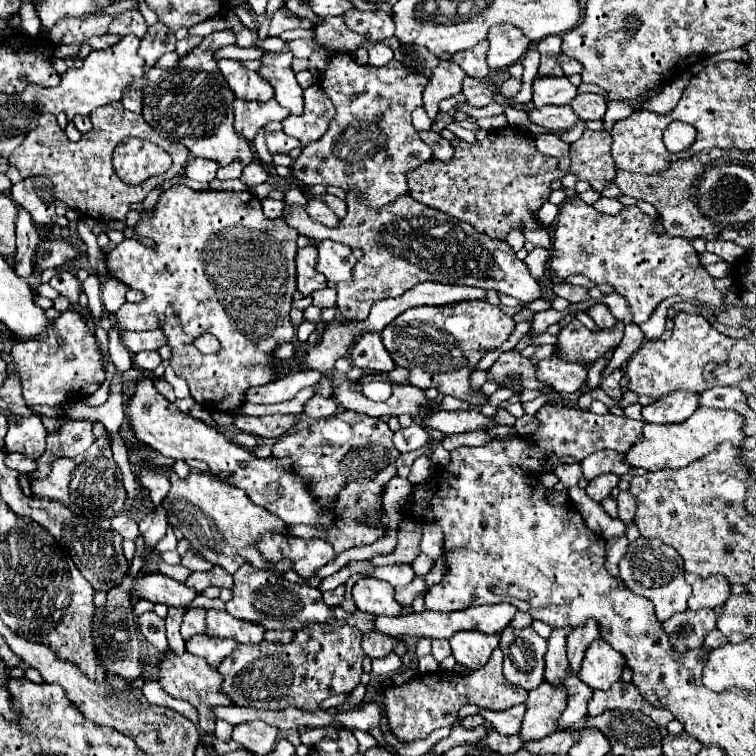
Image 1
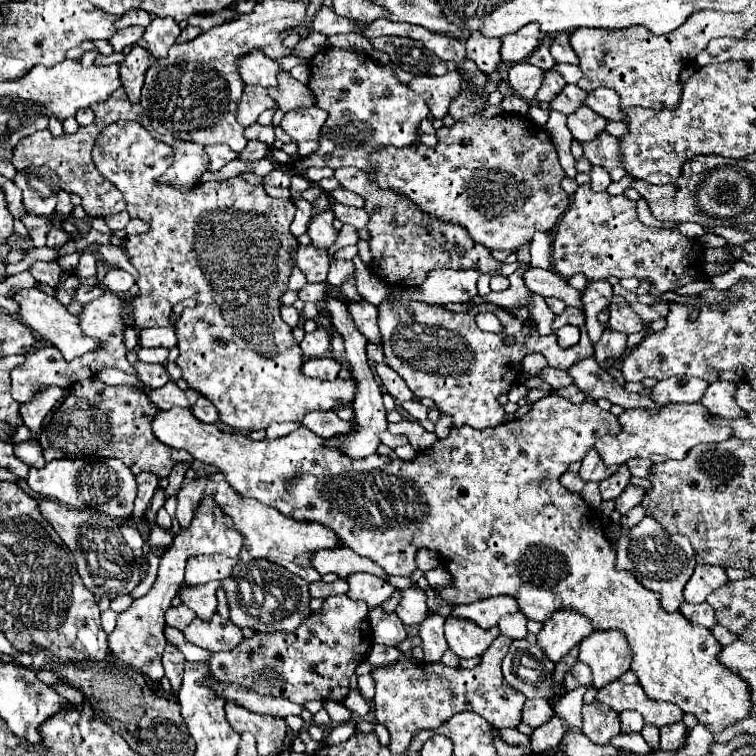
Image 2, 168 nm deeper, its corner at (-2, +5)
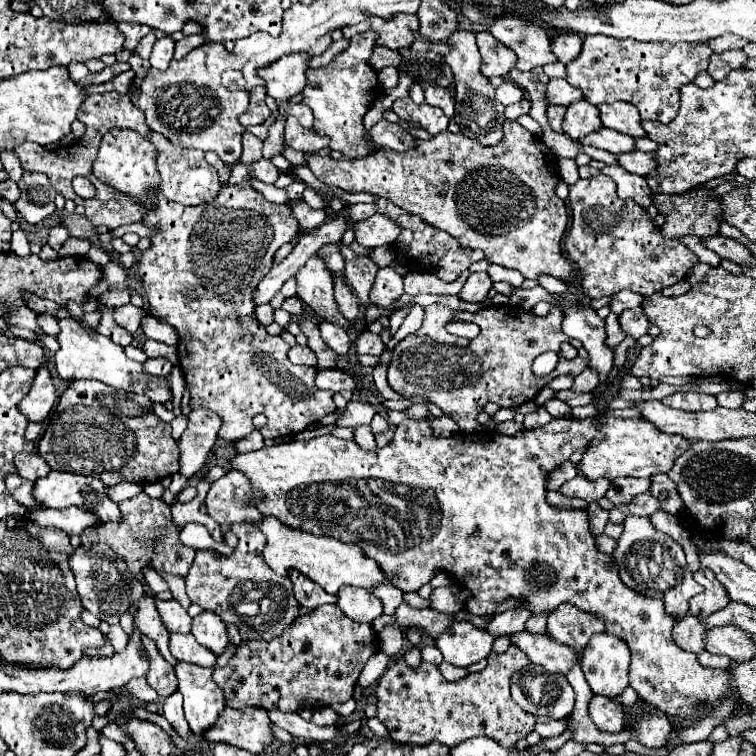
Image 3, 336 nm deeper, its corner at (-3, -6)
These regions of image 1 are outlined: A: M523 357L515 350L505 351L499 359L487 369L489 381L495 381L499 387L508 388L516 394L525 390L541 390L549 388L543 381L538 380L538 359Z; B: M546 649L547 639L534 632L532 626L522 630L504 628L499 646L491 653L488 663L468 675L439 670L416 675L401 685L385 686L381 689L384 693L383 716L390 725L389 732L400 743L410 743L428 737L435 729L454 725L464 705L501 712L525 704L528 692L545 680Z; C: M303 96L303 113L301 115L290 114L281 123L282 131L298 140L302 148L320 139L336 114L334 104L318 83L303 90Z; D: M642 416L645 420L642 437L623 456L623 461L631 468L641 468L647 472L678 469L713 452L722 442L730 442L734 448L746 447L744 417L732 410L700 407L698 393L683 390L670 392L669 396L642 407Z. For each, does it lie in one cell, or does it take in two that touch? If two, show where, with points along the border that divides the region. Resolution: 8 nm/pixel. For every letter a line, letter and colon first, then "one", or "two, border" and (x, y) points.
A: one
B: two, border (499, 646), (502, 654), (503, 676), (511, 684), (515, 684), (527, 692)
C: one
D: two, border (699, 405), (681, 422), (645, 422)

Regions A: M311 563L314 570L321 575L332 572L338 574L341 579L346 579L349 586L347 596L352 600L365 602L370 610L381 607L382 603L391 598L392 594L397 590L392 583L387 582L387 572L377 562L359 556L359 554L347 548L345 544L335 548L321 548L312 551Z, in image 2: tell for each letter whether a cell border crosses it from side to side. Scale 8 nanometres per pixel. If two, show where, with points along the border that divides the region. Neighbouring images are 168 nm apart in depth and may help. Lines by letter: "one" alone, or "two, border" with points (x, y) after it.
A: two, border (344, 578), (350, 573), (369, 572), (386, 580)

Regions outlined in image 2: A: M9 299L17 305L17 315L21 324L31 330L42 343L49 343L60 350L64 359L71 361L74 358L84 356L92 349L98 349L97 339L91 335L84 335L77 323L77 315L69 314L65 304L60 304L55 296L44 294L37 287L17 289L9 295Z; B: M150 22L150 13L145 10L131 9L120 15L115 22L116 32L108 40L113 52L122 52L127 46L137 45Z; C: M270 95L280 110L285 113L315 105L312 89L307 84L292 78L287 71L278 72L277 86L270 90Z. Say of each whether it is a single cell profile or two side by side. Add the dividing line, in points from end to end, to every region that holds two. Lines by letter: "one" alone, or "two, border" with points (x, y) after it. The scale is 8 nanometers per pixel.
A: one
B: two, border (117, 29), (134, 24), (144, 29)
C: one

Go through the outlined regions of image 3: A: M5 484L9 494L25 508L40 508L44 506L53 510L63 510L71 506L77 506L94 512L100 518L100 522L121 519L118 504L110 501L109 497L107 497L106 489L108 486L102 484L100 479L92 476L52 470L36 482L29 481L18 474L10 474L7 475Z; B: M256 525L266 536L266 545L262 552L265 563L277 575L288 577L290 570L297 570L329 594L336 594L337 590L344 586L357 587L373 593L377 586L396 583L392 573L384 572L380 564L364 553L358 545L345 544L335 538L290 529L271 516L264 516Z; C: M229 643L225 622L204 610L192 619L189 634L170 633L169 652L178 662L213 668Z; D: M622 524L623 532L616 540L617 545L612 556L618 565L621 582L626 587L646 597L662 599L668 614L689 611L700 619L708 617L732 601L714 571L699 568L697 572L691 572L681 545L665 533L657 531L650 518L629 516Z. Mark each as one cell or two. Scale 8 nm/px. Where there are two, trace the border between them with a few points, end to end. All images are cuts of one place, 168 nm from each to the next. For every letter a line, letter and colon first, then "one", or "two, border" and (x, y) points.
A: two, border (35, 482), (32, 488), (32, 496), (42, 505)
B: one
C: two, border (191, 632), (200, 644), (206, 646), (217, 657)
D: two, border (692, 573), (692, 576), (703, 589), (688, 601), (689, 610)

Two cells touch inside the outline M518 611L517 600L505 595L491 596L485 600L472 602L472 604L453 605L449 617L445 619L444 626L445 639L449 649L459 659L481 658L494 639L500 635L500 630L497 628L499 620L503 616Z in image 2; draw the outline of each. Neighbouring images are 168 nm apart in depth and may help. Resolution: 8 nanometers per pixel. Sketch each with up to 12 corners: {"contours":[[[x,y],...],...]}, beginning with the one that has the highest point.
{"contours":[[[512,596],[453,605],[449,619],[471,620],[484,630],[518,612]],[[445,619],[449,649],[481,658],[500,635],[471,620]]]}

